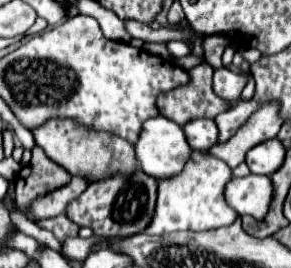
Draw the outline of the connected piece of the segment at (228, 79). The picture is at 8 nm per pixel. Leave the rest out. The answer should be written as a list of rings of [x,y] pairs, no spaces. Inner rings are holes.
[[[219,68],[215,70],[213,76],[213,90],[215,94],[219,94],[223,100],[231,100],[237,102],[241,90],[247,84],[247,74],[237,74],[229,68]]]

